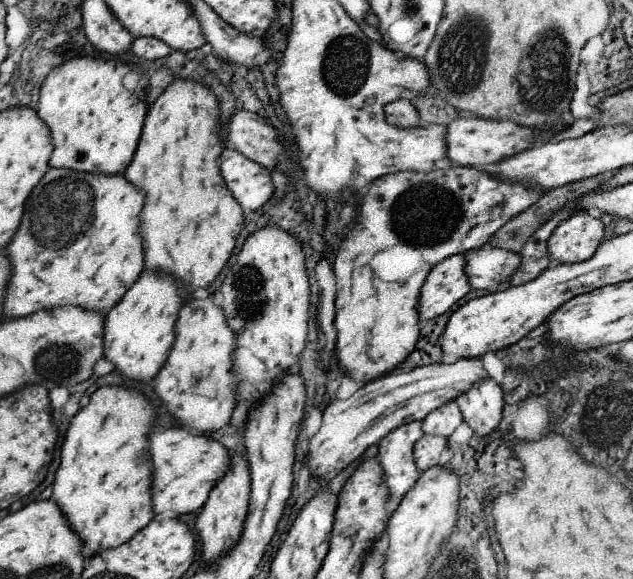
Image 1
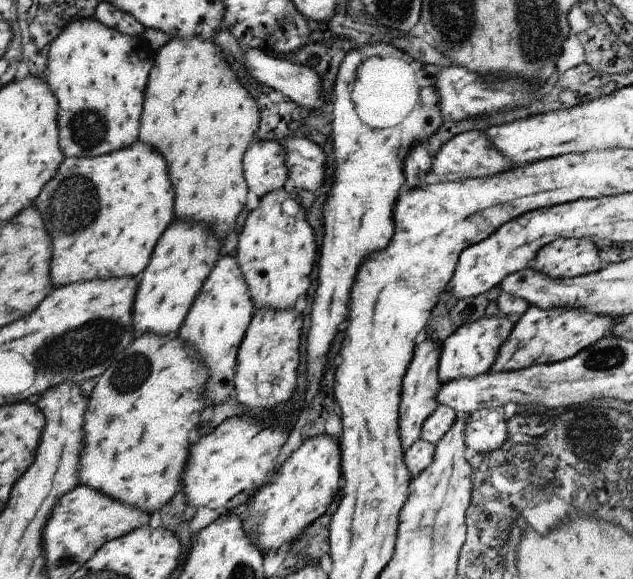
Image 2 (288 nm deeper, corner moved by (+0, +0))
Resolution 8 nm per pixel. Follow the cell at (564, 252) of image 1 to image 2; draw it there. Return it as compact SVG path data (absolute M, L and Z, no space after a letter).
M561 238L541 248L529 262L529 268L551 280L573 280L595 274L599 270L599 256L597 248L587 240Z

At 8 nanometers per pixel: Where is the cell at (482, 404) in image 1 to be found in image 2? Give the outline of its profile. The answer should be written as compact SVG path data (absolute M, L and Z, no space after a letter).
M485 408L469 414L467 446L471 454L487 454L505 442L505 418L501 408Z

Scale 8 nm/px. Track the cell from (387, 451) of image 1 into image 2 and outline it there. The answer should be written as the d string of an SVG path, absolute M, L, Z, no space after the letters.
M421 336L421 340L417 340L415 344L415 352L413 352L413 360L405 372L403 378L403 386L401 386L401 402L399 402L399 436L401 436L401 444L407 452L407 448L411 448L411 444L415 440L421 438L421 426L423 422L437 410L439 402L437 402L437 392L443 386L437 374L437 364L439 364L439 342L435 342L433 338Z

